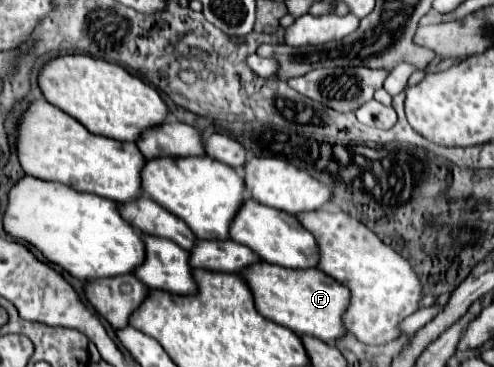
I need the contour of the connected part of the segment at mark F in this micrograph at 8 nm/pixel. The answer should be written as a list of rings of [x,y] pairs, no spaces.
[[[263,261],[263,269],[251,269],[245,279],[253,291],[255,305],[265,319],[283,325],[297,335],[317,337],[329,345],[335,345],[347,335],[343,315],[351,301],[351,291],[323,271],[307,269],[303,273],[295,273],[295,269],[279,269],[279,265]]]

